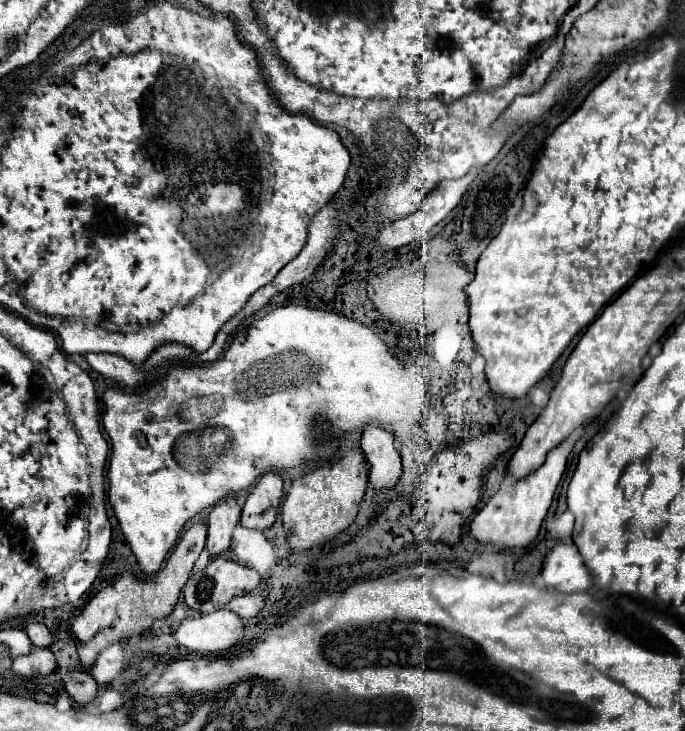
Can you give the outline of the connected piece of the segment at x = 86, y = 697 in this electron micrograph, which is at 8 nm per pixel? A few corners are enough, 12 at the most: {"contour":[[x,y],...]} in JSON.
{"contour":[[73,671],[65,689],[79,705],[95,699],[99,687],[87,671]]}

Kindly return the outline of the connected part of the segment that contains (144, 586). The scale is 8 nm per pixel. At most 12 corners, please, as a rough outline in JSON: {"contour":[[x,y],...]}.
{"contour":[[195,523],[147,581],[123,573],[117,627],[77,647],[91,669],[105,647],[151,629],[173,611],[205,547]]}

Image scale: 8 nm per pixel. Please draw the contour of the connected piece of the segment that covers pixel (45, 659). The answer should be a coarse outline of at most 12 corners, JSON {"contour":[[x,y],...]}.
{"contour":[[35,647],[13,661],[21,677],[49,675],[55,671],[51,649]]}

